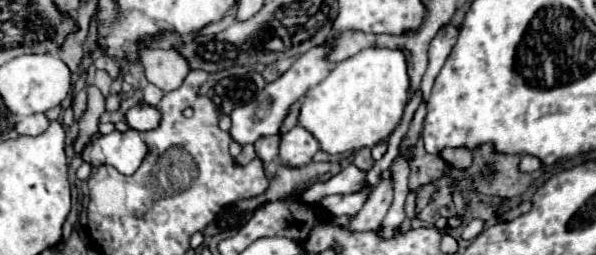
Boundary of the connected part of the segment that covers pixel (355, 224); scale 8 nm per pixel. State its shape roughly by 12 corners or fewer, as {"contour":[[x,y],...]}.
{"contour":[[385,170],[365,206],[335,222],[349,230],[375,230],[393,202],[393,174]]}

